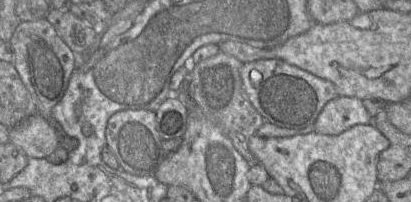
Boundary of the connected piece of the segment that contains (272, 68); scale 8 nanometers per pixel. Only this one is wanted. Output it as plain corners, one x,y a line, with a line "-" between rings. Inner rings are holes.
262,59
243,63
240,70
243,89
253,107
264,119
279,127
315,129
315,122
325,104
338,95
335,85
282,59

